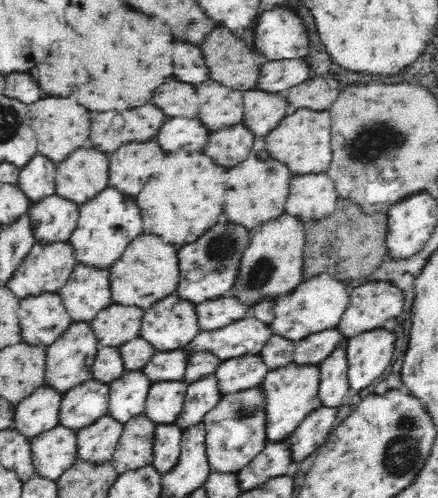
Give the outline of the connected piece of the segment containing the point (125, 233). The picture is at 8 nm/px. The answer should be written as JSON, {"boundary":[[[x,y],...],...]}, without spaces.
{"boundary":[[[108,186],[96,197],[79,206],[79,221],[68,243],[74,249],[72,252],[78,263],[96,269],[110,269],[122,257],[128,243],[136,239],[140,233],[142,219],[136,203]]]}

